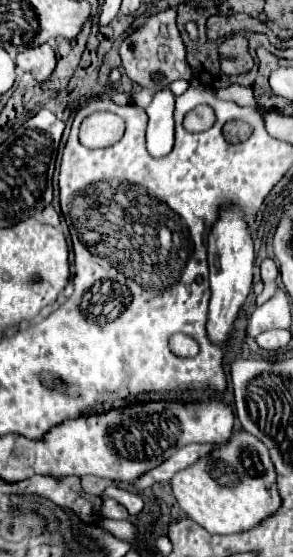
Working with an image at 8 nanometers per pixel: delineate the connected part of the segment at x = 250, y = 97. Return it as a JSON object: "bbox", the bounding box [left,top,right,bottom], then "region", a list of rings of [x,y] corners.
{"bbox":[218,85,258,109],"region":[[[230,85],[226,89],[218,89],[218,97],[226,99],[226,101],[232,101],[232,103],[236,103],[240,107],[254,107],[254,109],[258,109],[256,97],[254,97],[254,93],[252,93],[250,87]]]}

